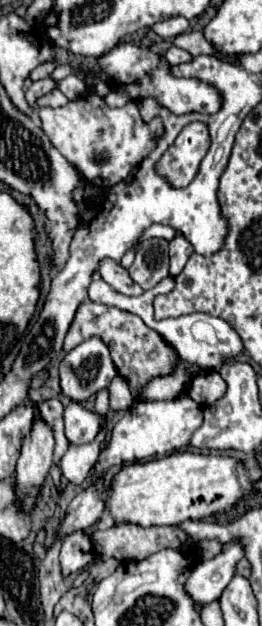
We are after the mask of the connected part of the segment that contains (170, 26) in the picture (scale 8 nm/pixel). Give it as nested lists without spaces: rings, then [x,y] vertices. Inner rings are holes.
[[[178,16],[178,18],[168,18],[168,20],[162,20],[162,22],[156,22],[156,24],[152,26],[152,30],[154,30],[158,36],[162,36],[162,38],[176,38],[178,34],[186,32],[188,26],[190,26],[188,20],[182,18],[182,16]]]

